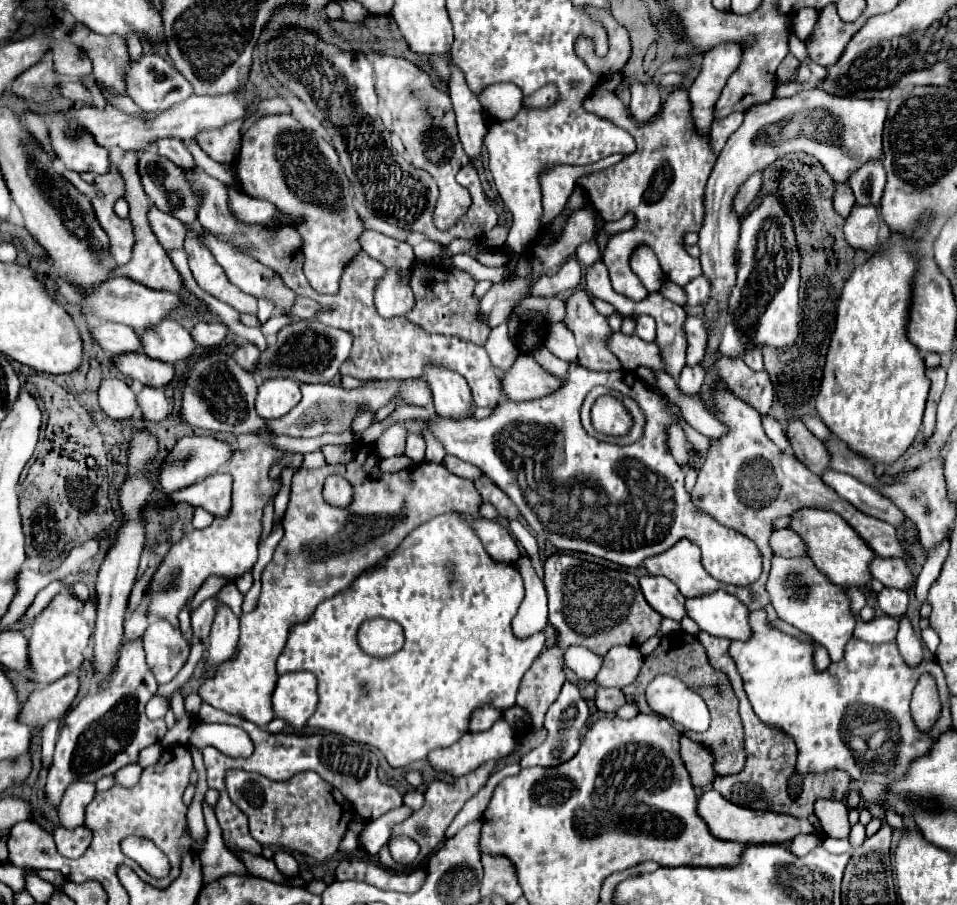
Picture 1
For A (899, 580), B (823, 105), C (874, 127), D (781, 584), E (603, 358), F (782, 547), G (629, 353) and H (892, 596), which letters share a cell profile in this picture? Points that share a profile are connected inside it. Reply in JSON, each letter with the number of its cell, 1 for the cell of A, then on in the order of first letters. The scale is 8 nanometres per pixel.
{"A":1,"B":2,"C":2,"D":3,"E":4,"F":5,"G":6,"H":7}

